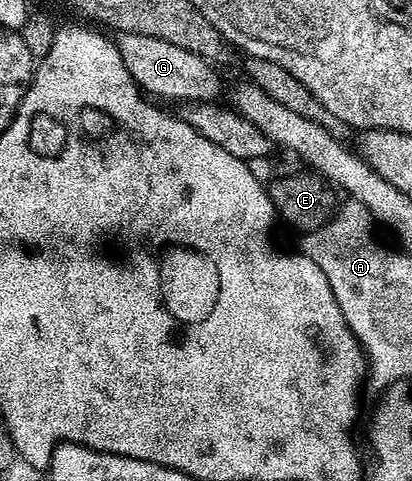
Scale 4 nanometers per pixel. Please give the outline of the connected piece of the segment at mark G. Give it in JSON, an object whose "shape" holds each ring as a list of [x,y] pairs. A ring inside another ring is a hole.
{"shape":[[[136,32],[116,33],[114,40],[127,71],[143,92],[176,99],[178,103],[216,101],[219,98],[222,89],[219,70],[192,51],[186,51],[156,36],[138,35]]]}

